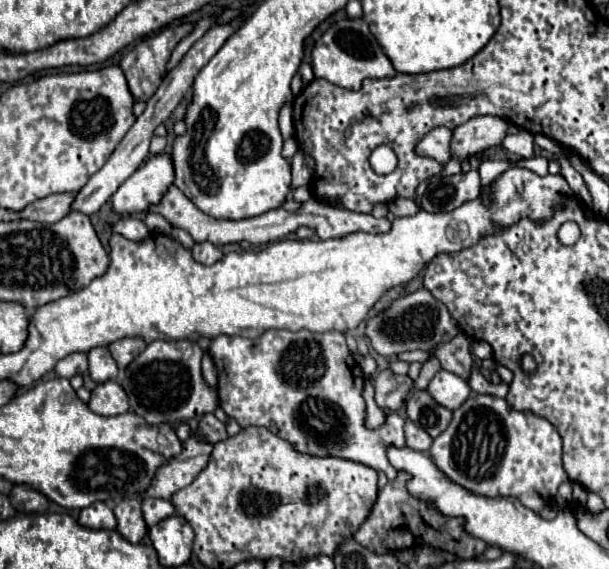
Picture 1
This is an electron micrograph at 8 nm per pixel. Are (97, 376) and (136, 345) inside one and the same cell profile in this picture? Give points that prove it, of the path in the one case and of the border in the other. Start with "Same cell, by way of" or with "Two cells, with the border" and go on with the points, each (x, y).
Two cells, with the border (107, 347), (109, 349), (109, 354), (112, 355), (114, 361), (116, 361), (117, 366), (120, 368), (121, 371)

